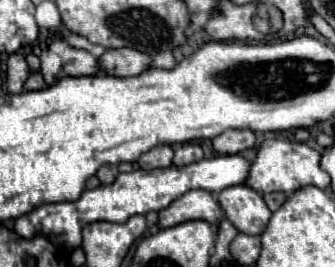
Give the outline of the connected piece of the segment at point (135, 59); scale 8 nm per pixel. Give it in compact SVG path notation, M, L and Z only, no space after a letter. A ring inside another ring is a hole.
M116 48L116 50L106 50L98 58L98 62L104 74L128 78L128 76L136 76L138 72L144 72L150 66L150 56L134 48Z

